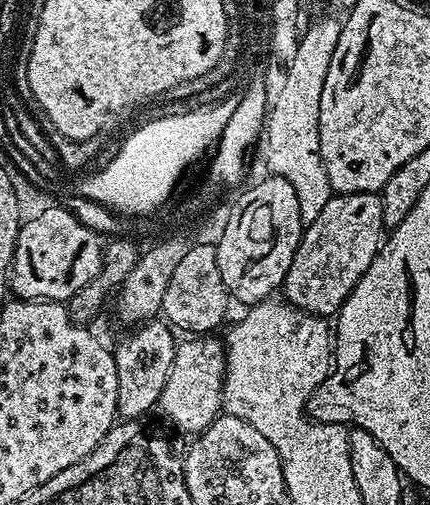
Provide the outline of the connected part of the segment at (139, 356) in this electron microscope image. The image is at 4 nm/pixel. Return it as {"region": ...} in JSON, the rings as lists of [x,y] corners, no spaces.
{"region":[[[151,320],[130,330],[133,331],[125,335],[113,348],[116,376],[119,378],[117,409],[122,417],[139,418],[145,410],[152,407],[154,409],[160,401],[163,384],[166,383],[170,366],[174,362],[177,342],[171,334],[172,329],[161,320]]]}

